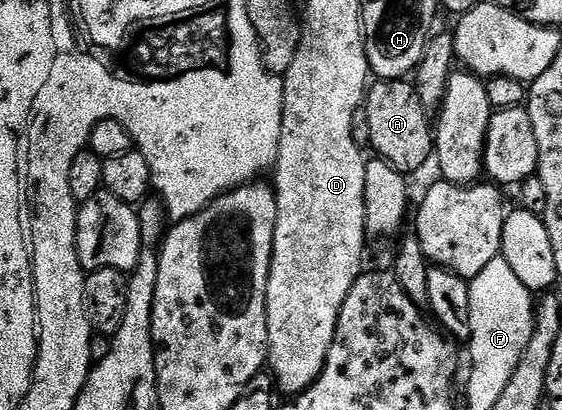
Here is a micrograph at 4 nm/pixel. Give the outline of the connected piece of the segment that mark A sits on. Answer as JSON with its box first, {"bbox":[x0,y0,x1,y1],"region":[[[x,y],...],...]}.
{"bbox":[363,79,435,177],"region":[[[405,79],[374,82],[368,88],[363,103],[369,130],[368,146],[373,146],[377,150],[374,152],[396,171],[406,177],[412,176],[412,171],[419,170],[428,159],[430,162],[434,158],[435,131],[431,126],[431,115],[423,101],[419,101],[419,93],[412,82]]]}

